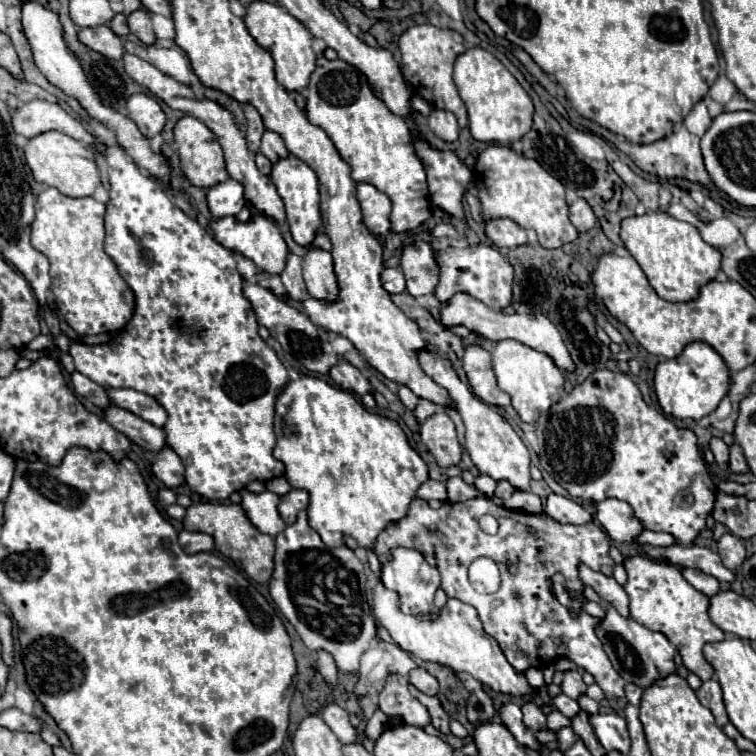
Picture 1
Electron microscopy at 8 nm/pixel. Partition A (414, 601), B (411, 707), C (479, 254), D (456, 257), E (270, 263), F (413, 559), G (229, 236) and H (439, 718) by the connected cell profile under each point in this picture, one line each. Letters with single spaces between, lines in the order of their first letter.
A F
B
C D
E G
H

